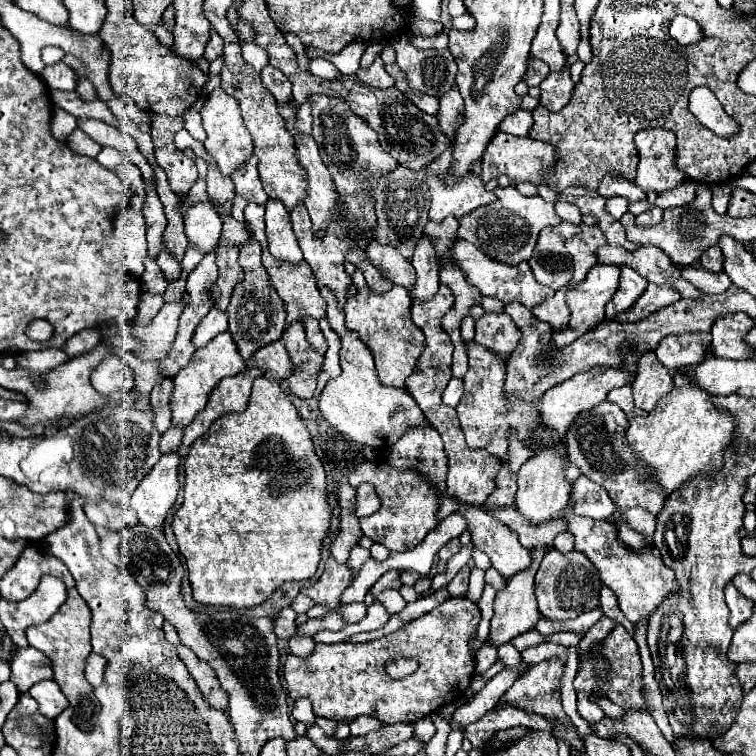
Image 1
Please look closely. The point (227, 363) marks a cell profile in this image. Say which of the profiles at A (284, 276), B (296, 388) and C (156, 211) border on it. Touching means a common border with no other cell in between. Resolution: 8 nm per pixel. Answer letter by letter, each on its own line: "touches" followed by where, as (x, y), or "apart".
A: apart
B: apart
C: apart

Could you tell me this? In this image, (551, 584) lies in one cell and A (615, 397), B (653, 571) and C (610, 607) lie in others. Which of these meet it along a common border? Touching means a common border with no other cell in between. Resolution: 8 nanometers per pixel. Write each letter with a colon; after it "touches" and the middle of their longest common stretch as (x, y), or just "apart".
A: apart
B: touches (592, 564)
C: touches (599, 595)

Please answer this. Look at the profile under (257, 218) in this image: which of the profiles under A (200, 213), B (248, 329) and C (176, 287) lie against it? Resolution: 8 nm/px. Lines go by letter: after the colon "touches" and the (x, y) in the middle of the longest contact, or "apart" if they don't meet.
A: apart
B: touches (258, 242)
C: apart

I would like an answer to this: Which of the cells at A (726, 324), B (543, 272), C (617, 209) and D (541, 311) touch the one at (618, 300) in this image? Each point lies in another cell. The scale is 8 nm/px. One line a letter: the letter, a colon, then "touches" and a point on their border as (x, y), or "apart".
A: apart
B: apart
C: apart
D: apart

